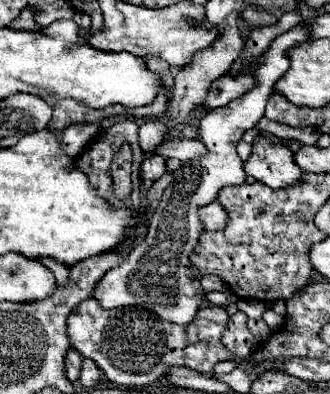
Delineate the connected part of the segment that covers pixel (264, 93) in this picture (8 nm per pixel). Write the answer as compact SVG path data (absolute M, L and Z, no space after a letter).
M299 24L293 30L277 36L269 50L263 54L263 64L255 70L257 88L245 92L231 104L211 110L201 118L199 124L199 140L205 144L207 154L193 160L183 162L179 172L173 174L173 182L167 186L167 192L163 192L163 200L159 202L159 208L149 220L149 230L143 242L139 242L125 260L105 272L105 276L97 282L93 290L93 298L99 302L101 308L123 308L123 306L143 306L151 312L155 312L159 318L169 320L173 324L189 324L195 320L195 314L205 298L205 290L201 288L197 280L197 272L191 270L191 252L195 250L195 244L199 242L199 236L205 232L203 222L199 220L197 210L203 204L211 204L217 200L219 190L225 186L239 186L245 182L243 162L237 156L237 142L245 134L245 130L251 130L257 126L257 122L263 118L265 104L271 96L273 84L287 72L289 58L287 50L291 46L297 46L301 42L309 40L307 24Z

